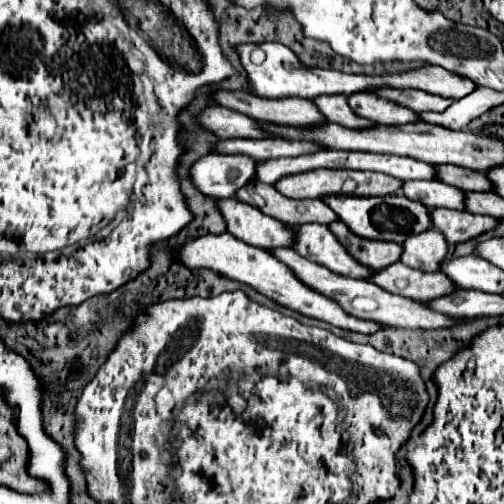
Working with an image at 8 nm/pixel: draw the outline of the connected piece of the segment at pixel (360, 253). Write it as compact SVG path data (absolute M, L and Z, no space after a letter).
M340 220L328 224L328 228L354 260L372 270L382 270L400 260L402 246L396 242L376 242L370 238L360 238L352 234L352 230L348 230L348 226L344 226L344 222Z

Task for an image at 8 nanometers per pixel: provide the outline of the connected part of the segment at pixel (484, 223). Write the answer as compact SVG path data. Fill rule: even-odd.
M432 208L430 216L432 216L432 226L440 230L450 244L470 240L486 230L492 230L492 226L496 226L496 220L492 216L470 214L466 210L462 212L452 208Z

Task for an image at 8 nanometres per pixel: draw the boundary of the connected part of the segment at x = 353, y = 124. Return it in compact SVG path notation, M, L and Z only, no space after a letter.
M324 94L324 96L316 96L312 100L316 104L316 108L320 110L320 114L328 120L328 122L336 122L340 126L346 128L368 128L374 126L372 122L368 122L366 118L356 116L350 106L348 100L340 94Z

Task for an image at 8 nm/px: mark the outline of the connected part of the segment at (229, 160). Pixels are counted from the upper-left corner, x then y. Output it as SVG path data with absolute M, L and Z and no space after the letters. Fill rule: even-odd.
M206 154L190 166L190 180L208 198L232 198L238 188L246 186L256 178L256 160L244 154Z

